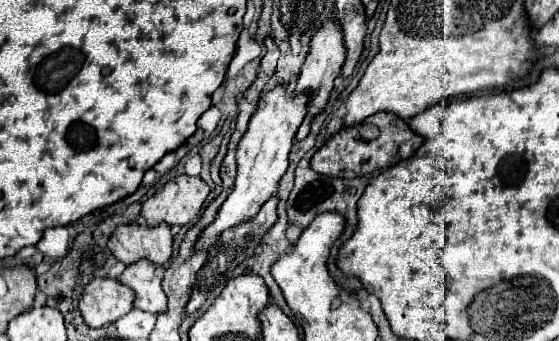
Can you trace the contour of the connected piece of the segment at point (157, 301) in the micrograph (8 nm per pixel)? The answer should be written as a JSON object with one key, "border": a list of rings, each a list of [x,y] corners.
{"border":[[[142,259],[130,267],[120,277],[120,283],[132,287],[136,291],[134,307],[150,313],[166,311],[166,295],[162,291],[162,281],[156,275],[156,265]]]}

